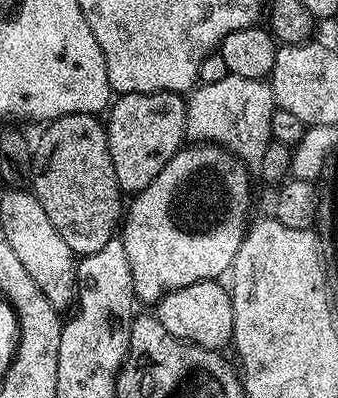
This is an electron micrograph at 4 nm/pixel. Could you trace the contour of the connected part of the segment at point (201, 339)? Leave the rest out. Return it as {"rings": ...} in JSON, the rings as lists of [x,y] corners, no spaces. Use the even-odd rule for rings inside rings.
{"rings":[[[198,281],[189,287],[181,287],[172,293],[166,293],[157,303],[157,316],[161,327],[169,331],[179,341],[187,341],[191,345],[199,345],[202,349],[223,351],[232,344],[233,303],[226,284],[214,281]]]}

